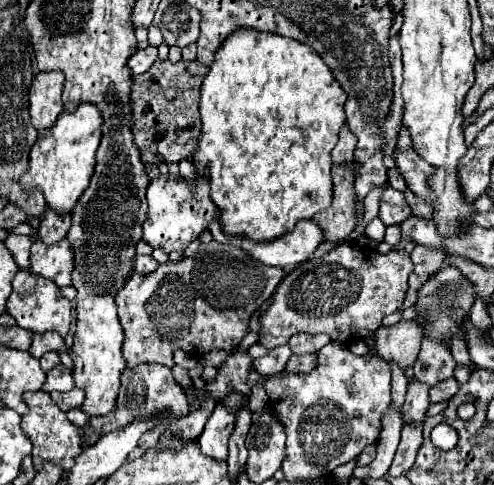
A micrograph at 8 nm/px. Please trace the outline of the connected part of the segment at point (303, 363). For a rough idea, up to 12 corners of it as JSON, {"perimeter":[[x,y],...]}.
{"perimeter":[[317,352],[292,356],[288,372],[312,372]]}

